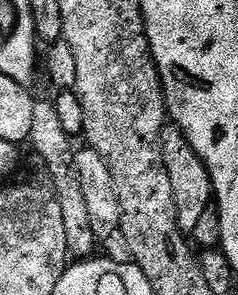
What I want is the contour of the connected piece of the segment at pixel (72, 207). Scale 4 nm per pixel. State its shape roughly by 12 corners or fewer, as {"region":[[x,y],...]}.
{"region":[[35,99],[28,143],[49,171],[70,257],[92,257],[75,140],[52,99]]}

